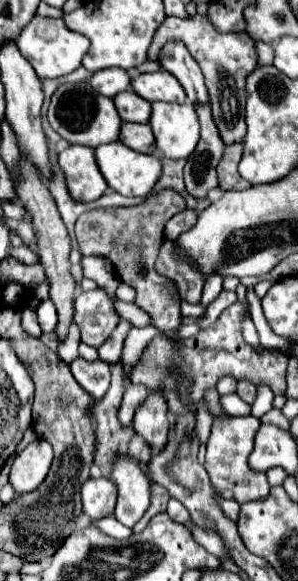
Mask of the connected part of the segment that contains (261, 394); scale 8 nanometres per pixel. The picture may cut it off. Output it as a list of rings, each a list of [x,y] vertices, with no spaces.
[[[258,385],[257,398],[252,404],[251,415],[260,419],[266,411],[271,410],[273,408],[272,402],[274,396],[274,393],[268,386]]]

